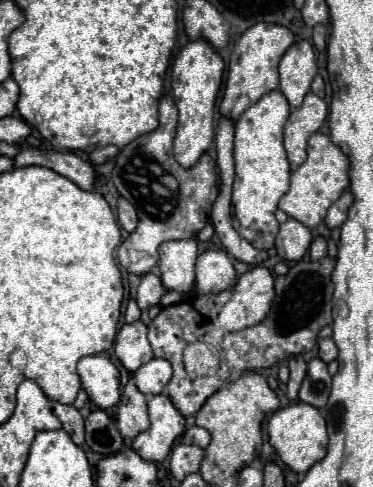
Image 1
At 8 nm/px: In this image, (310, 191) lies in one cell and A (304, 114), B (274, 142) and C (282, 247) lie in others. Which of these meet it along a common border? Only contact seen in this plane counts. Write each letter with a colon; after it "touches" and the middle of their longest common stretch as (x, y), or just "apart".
A: touches (305, 149)
B: touches (287, 190)
C: touches (301, 222)

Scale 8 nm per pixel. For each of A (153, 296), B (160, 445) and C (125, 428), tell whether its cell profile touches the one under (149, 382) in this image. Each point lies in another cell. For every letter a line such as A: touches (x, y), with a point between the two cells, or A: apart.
A: apart
B: touches (156, 394)
C: touches (138, 388)

